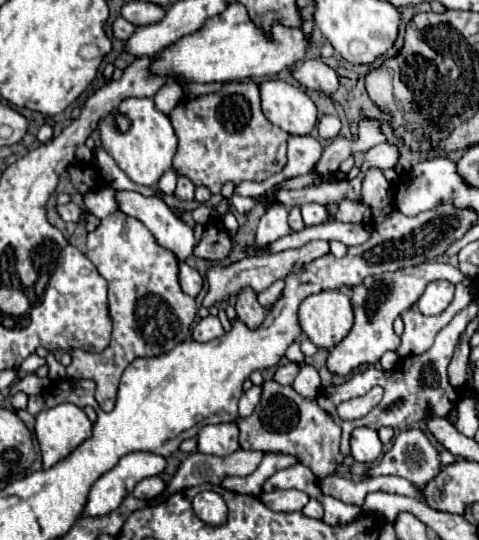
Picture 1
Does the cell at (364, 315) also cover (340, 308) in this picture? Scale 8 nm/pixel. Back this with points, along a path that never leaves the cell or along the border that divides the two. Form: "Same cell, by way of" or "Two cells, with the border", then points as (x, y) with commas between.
Two cells, with the border (330, 351), (347, 337), (354, 325), (355, 314), (350, 297)

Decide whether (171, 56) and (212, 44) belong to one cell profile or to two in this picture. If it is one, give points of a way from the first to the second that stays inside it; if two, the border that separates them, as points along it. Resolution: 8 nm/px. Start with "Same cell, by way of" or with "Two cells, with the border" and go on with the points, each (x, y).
Same cell, by way of (194, 57)

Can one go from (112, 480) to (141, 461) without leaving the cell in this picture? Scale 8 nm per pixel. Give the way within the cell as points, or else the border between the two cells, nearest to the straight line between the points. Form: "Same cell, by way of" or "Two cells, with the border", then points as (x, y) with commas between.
Same cell, by way of (113, 477)

